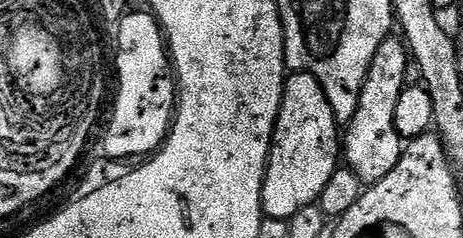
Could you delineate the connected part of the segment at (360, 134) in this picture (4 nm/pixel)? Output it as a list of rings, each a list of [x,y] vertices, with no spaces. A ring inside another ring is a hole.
[[[390,35],[386,41],[379,43],[379,51],[375,51],[375,59],[371,59],[371,67],[367,71],[367,79],[363,83],[363,91],[359,95],[359,103],[355,107],[355,115],[349,120],[347,128],[343,133],[343,161],[362,183],[368,187],[379,183],[399,163],[403,138],[401,132],[395,127],[395,107],[399,107],[399,95],[407,88],[405,76],[411,73],[411,54],[402,38]]]

